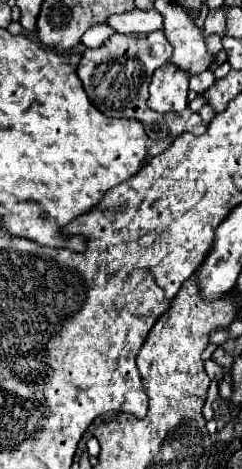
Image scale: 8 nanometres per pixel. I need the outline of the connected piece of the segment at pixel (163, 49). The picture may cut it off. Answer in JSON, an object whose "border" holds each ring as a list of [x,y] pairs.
{"border":[[[161,30],[149,32],[149,34],[133,34],[133,36],[123,36],[123,34],[113,34],[105,40],[101,48],[95,50],[85,50],[83,60],[77,64],[77,76],[83,82],[83,88],[91,100],[91,104],[103,112],[105,116],[111,118],[135,118],[143,122],[145,132],[151,140],[163,140],[167,132],[171,132],[171,124],[179,124],[179,132],[191,132],[191,134],[203,134],[207,126],[199,118],[199,114],[191,112],[189,108],[181,114],[159,114],[147,108],[147,98],[149,98],[149,78],[153,76],[153,70],[161,66],[159,58],[169,58],[171,56],[171,46],[165,40],[165,34]]]}

